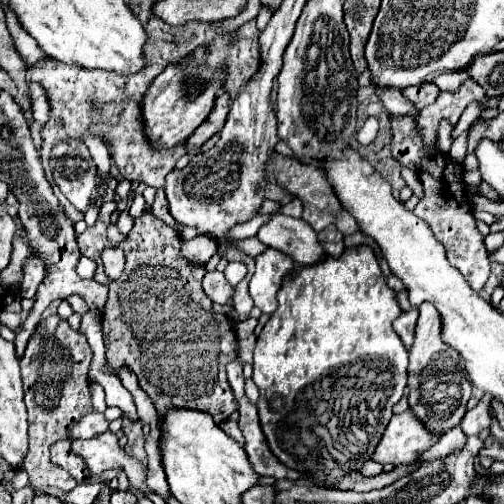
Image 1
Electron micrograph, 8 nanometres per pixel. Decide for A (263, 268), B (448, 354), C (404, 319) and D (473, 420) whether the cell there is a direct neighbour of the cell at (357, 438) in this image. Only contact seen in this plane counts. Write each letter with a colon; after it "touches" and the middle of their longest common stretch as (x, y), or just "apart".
A: touches (279, 290)
B: touches (407, 367)
C: touches (397, 333)
D: apart

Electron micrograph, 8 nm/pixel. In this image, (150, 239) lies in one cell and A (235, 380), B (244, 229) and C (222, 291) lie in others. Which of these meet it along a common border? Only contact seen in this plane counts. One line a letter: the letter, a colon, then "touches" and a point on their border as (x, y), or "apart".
A: touches (228, 381)
B: apart
C: touches (203, 288)

